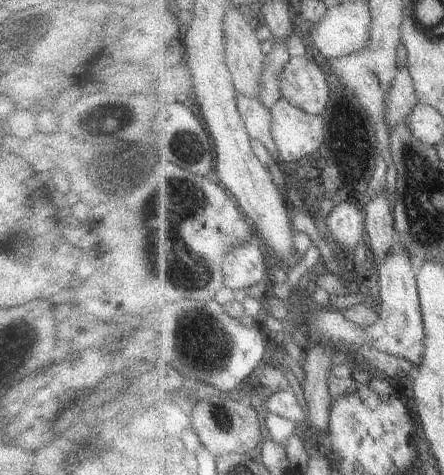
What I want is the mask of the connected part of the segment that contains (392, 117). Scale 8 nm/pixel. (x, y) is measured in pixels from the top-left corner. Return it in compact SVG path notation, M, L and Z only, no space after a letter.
M400 66L400 72L398 72L396 78L393 80L393 85L387 92L385 100L385 117L390 124L390 132L392 132L392 127L395 125L400 124L400 122L406 122L418 104L419 99L414 78L412 78L408 67Z

